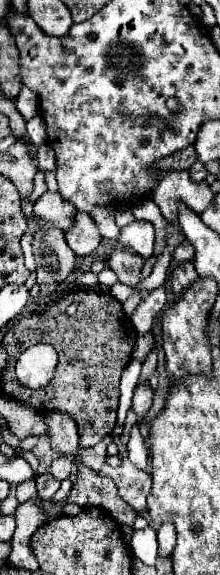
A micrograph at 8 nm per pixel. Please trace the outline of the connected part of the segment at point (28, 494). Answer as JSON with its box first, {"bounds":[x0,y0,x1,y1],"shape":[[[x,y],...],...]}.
{"bounds":[17,479,37,503],"shape":[[[29,479],[27,483],[17,485],[17,499],[21,503],[25,503],[25,501],[37,501],[37,489],[35,489],[35,481],[33,479]]]}

